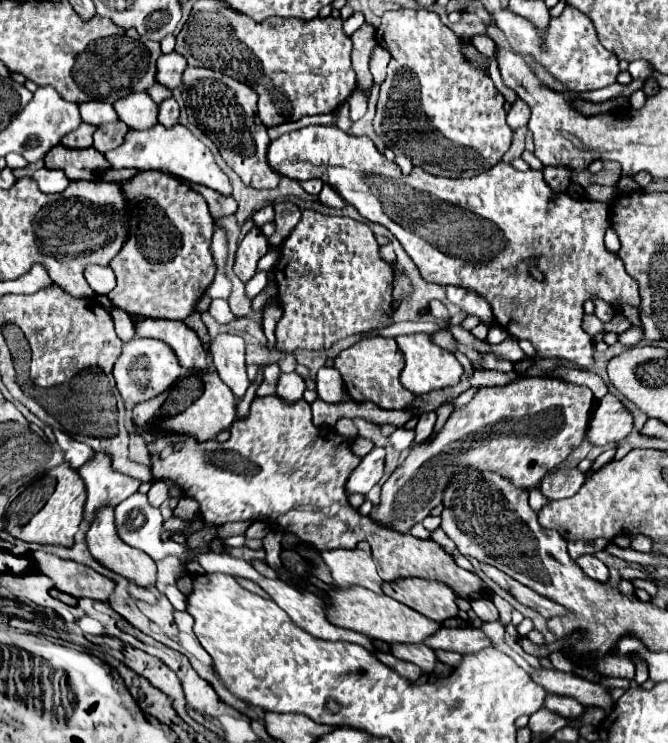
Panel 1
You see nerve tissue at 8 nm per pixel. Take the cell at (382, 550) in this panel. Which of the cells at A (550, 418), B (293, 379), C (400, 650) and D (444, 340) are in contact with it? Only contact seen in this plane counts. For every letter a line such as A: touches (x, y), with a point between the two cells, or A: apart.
A: touches (387, 526)
B: touches (287, 401)
C: apart
D: apart

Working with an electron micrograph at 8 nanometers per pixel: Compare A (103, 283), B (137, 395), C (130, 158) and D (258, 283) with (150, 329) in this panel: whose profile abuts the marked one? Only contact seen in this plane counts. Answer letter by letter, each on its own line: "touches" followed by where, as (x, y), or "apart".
A: apart
B: touches (166, 344)
C: apart
D: apart

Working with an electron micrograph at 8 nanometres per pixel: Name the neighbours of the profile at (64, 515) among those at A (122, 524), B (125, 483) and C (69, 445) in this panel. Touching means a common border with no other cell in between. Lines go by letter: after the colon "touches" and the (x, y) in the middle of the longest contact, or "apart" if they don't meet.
A: apart
B: touches (85, 500)
C: touches (70, 465)

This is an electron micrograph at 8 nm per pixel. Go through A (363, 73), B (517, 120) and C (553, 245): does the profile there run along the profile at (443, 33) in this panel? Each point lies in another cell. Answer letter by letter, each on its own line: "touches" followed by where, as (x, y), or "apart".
A: touches (375, 36)
B: touches (506, 122)
C: touches (455, 177)

